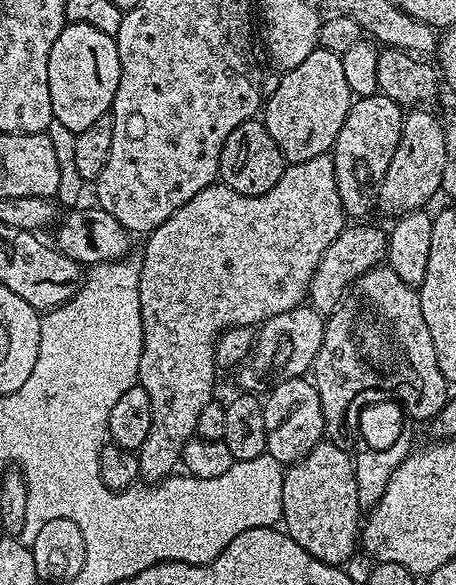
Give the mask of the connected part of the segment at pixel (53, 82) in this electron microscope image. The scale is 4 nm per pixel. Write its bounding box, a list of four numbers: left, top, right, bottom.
[47,23,120,135]

